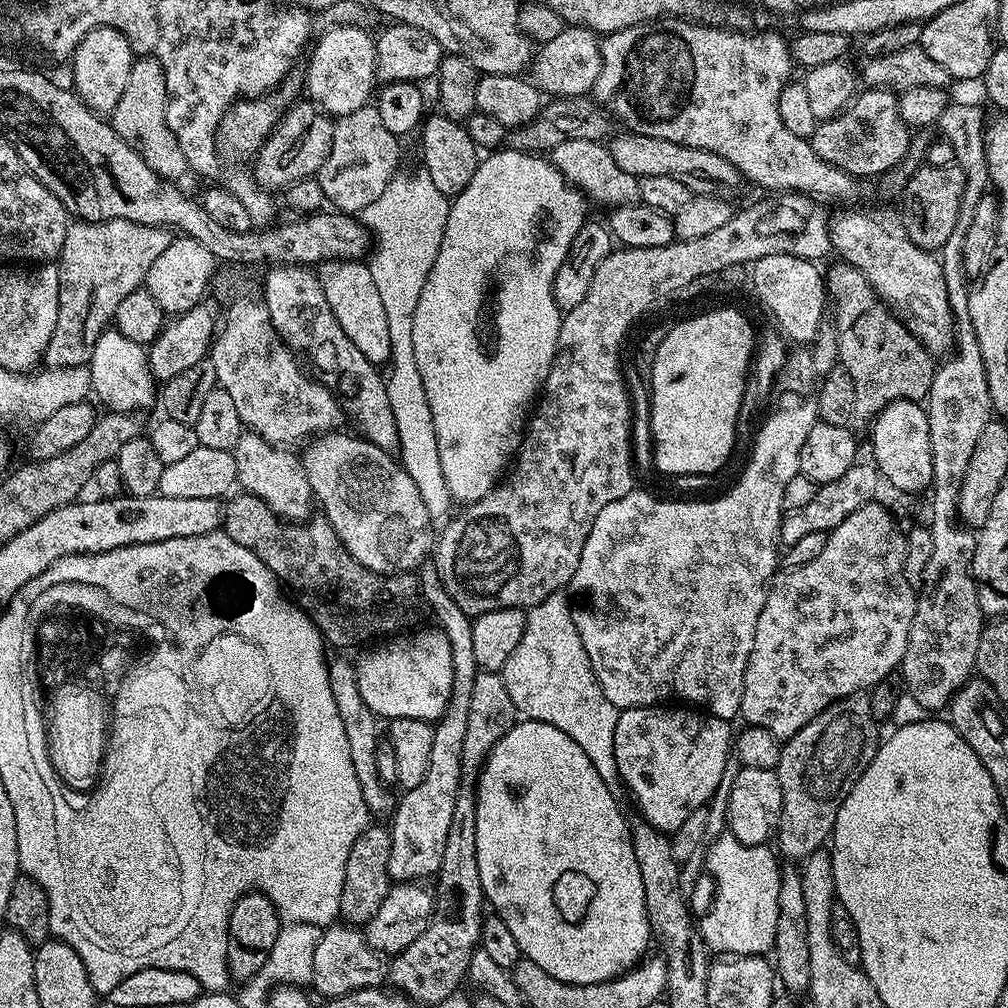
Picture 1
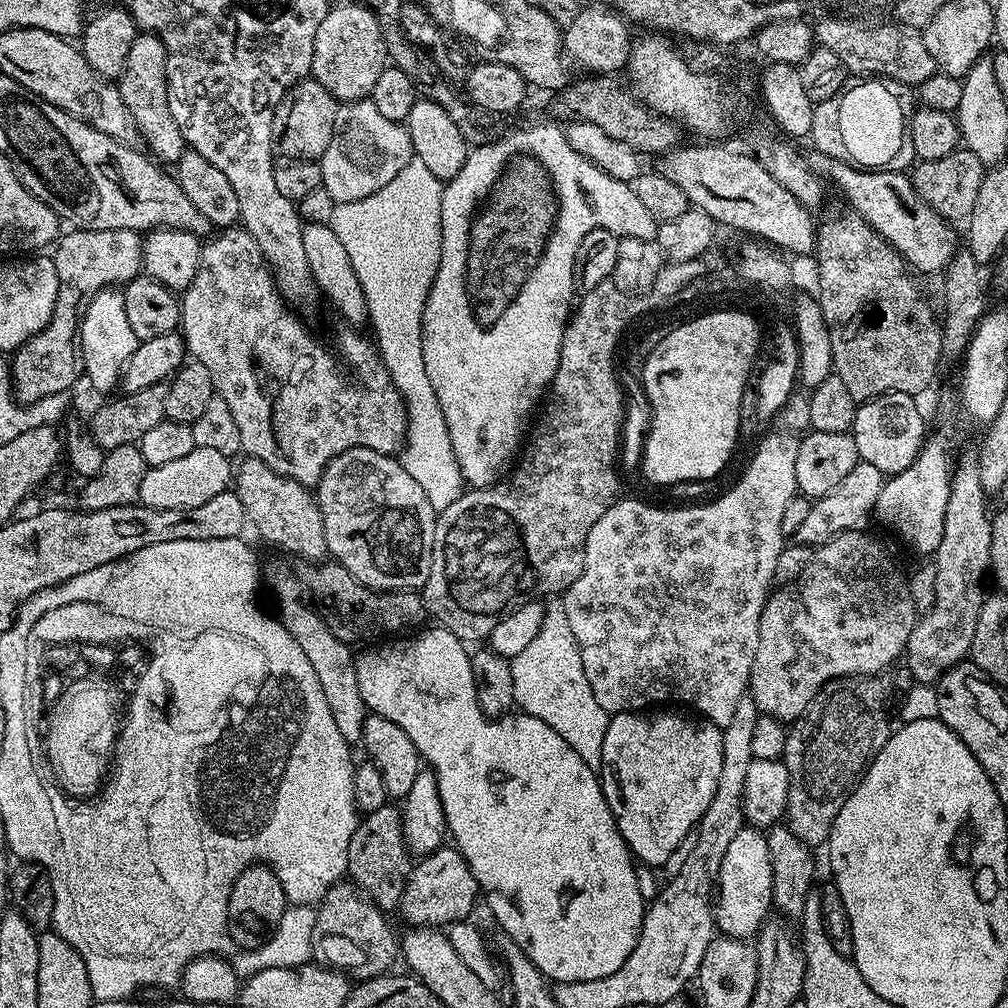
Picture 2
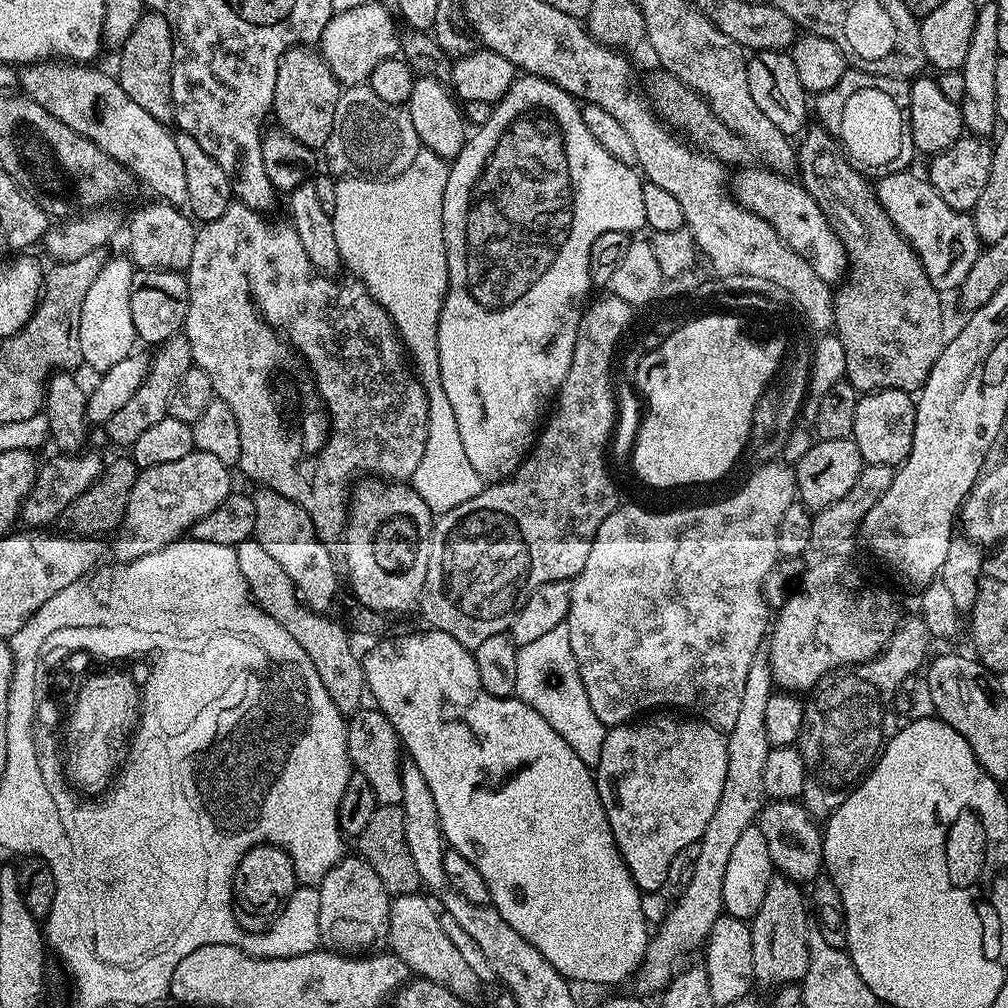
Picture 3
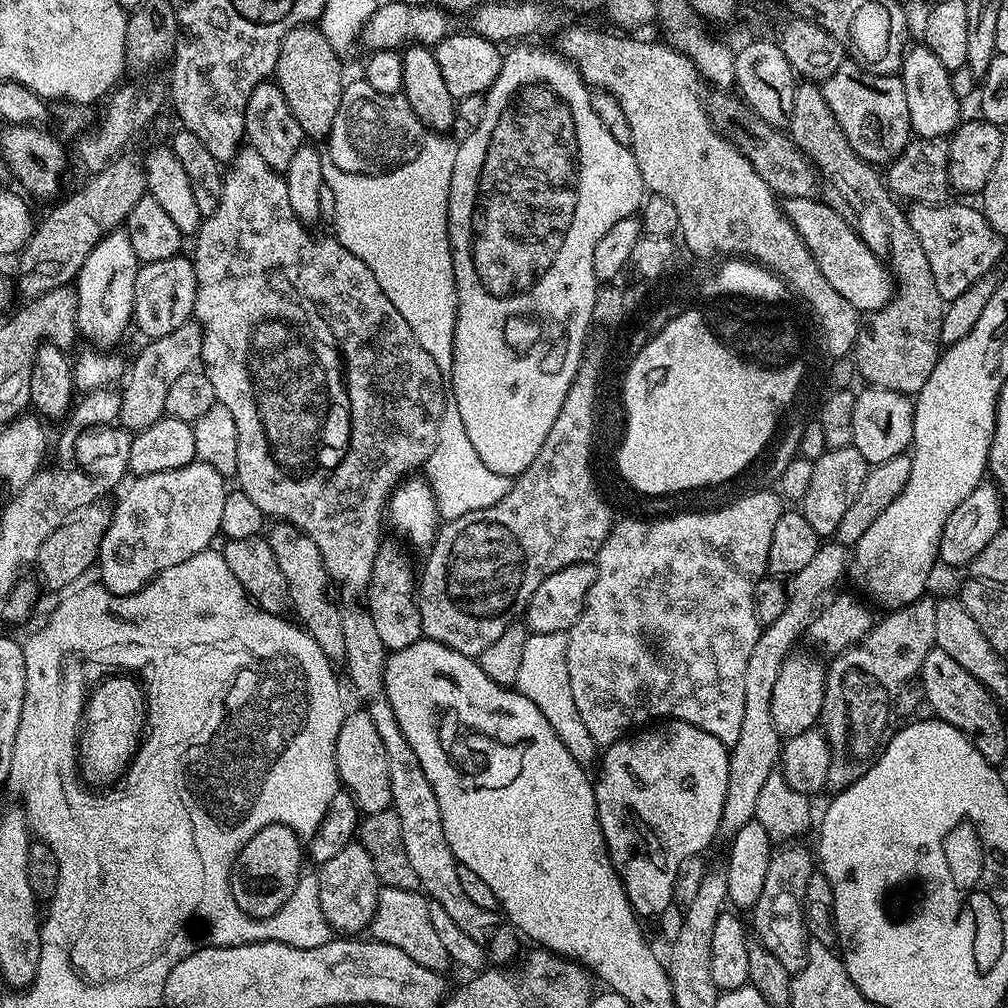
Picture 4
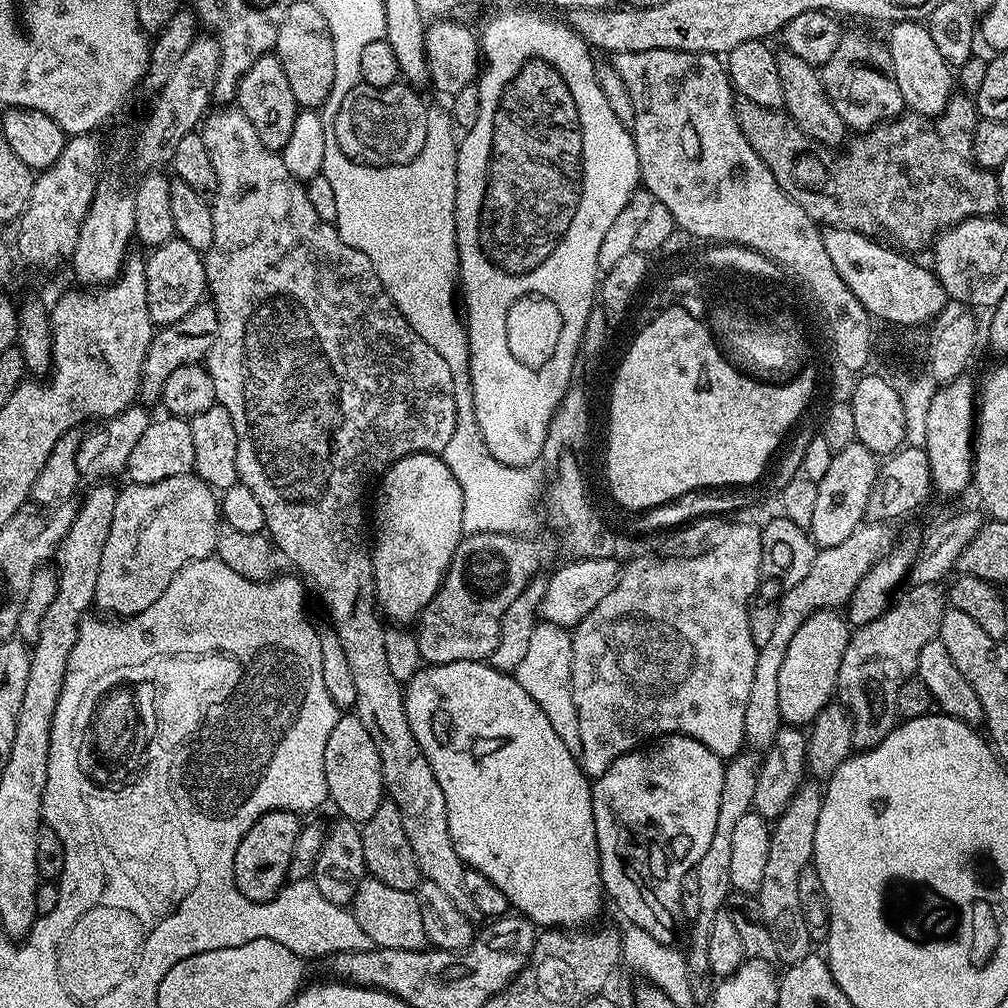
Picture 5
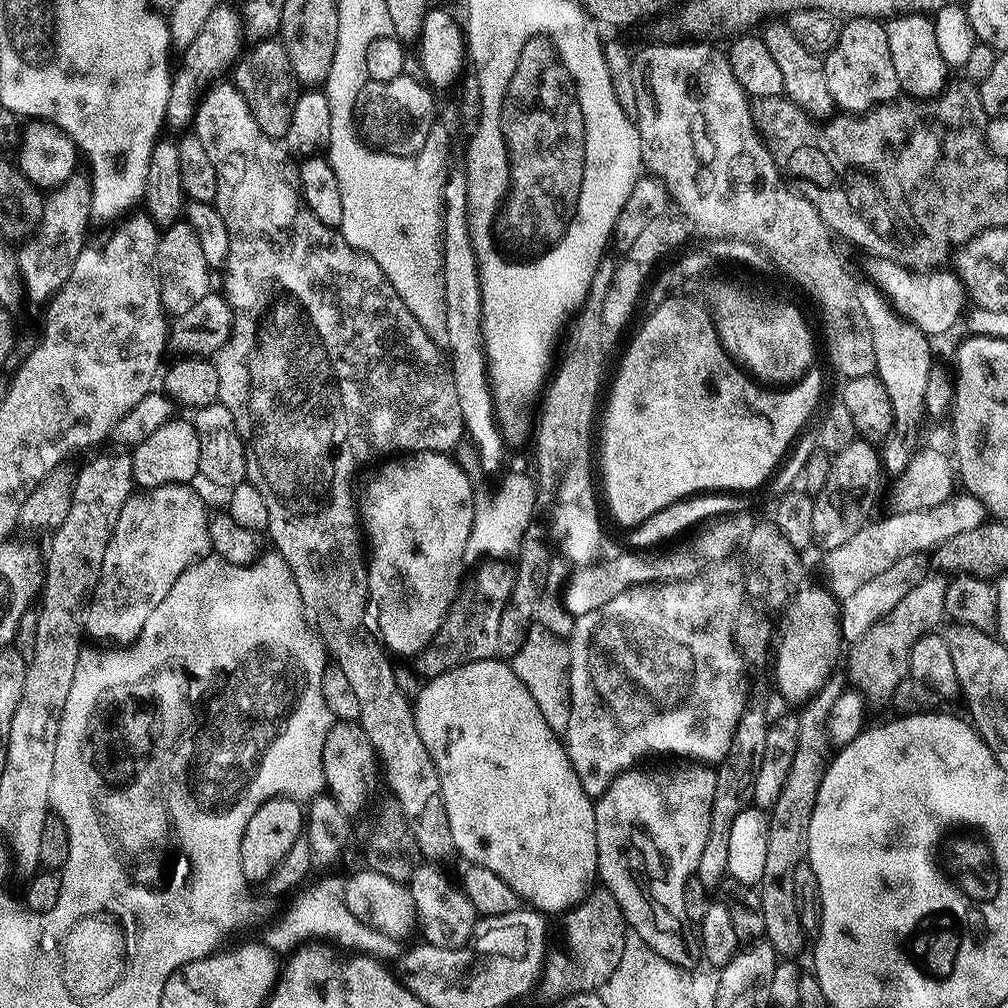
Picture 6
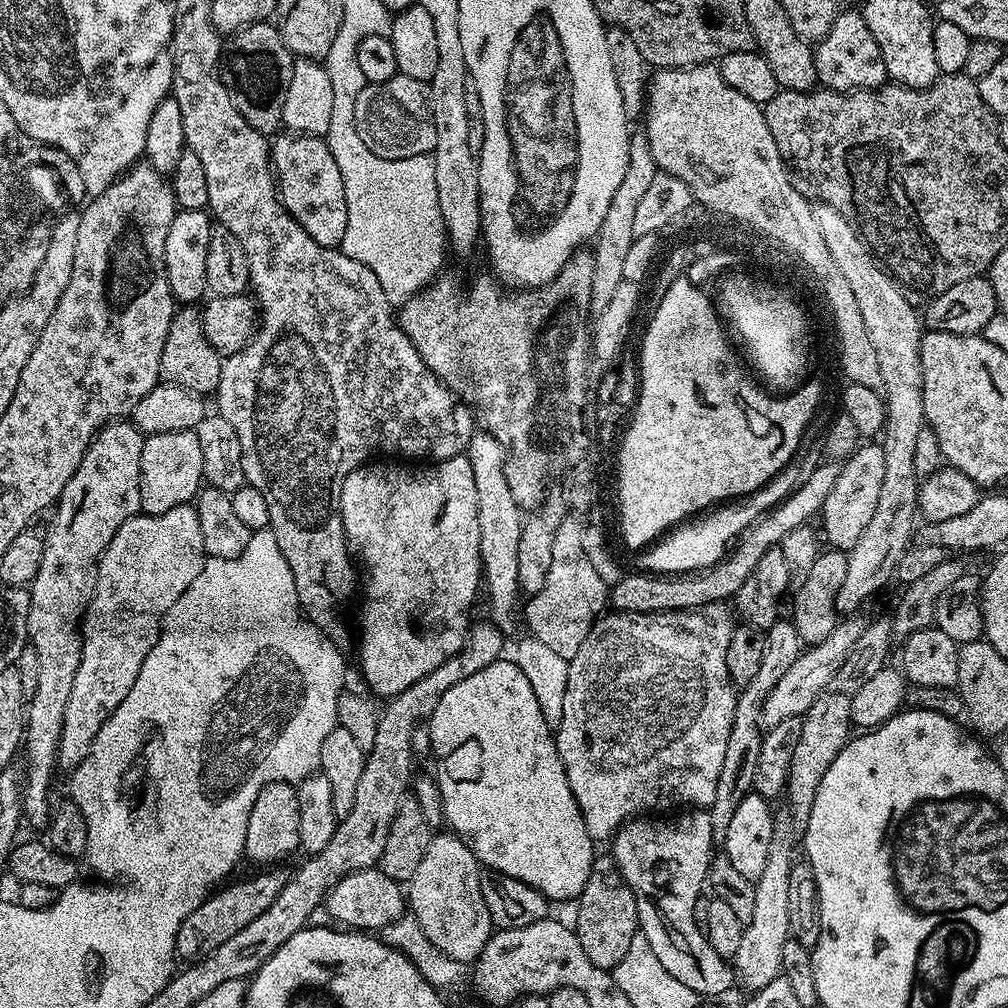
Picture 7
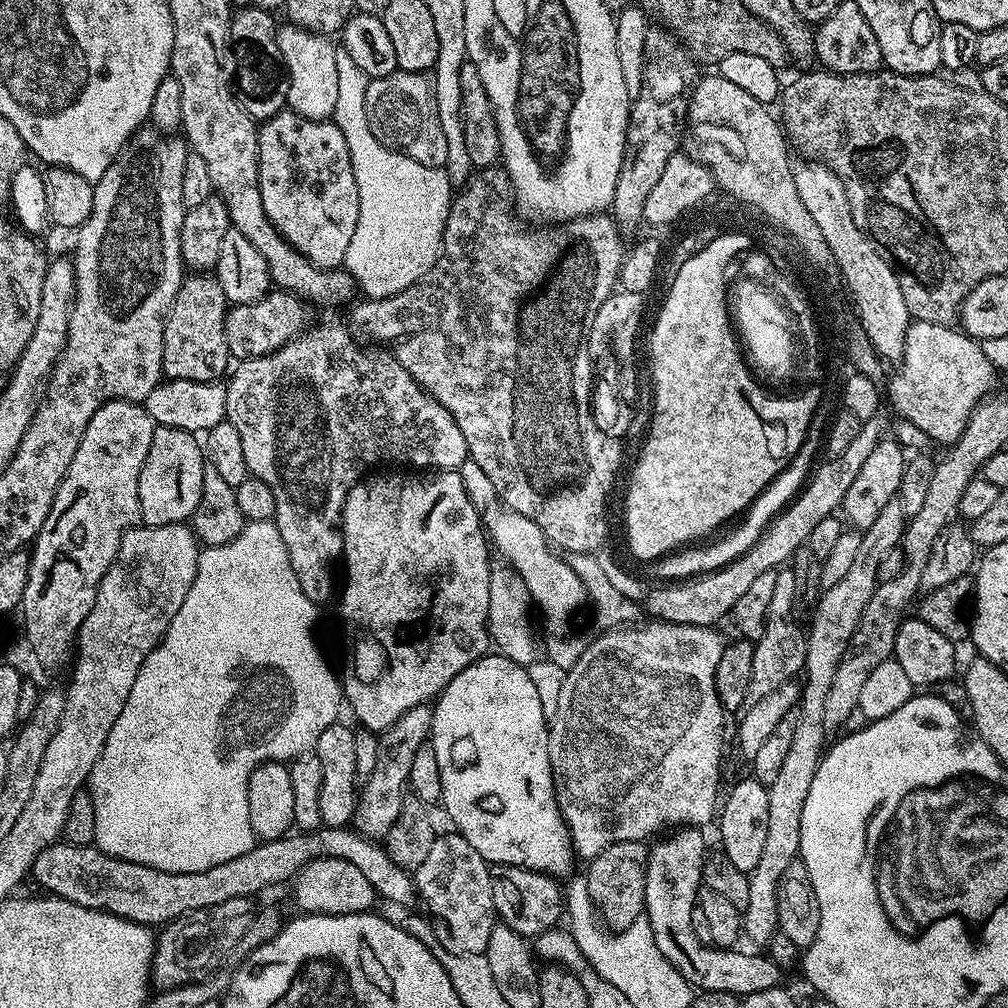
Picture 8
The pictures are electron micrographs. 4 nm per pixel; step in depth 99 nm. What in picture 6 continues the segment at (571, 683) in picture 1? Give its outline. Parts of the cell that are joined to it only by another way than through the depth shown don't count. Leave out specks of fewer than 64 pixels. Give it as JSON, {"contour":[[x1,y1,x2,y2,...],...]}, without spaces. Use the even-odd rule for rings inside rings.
{"contour":[[534,626,526,634,526,642,522,642,516,655,511,657,510,663,526,690,530,690,538,711,542,713,542,718,546,718,546,726,557,734,564,733,566,726,570,726,570,654,567,643,550,630]]}

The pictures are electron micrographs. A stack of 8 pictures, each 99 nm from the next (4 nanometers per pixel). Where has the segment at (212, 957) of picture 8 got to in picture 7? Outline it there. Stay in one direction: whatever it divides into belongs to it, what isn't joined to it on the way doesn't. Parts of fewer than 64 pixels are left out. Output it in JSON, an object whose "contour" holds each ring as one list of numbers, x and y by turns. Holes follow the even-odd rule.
{"contour":[[276,866,271,870,259,871,262,873,258,876,252,876,249,880,240,880,229,888,221,887,199,901,188,915,179,921,180,929,176,935,177,957,184,962,202,960,214,950,218,950,218,946,222,946,226,938,234,938,234,934,238,934,242,926,250,926,250,922,254,922,258,914,266,914,266,910,274,906,274,898,282,894,289,878,289,873,283,872,280,868,283,867]]}

